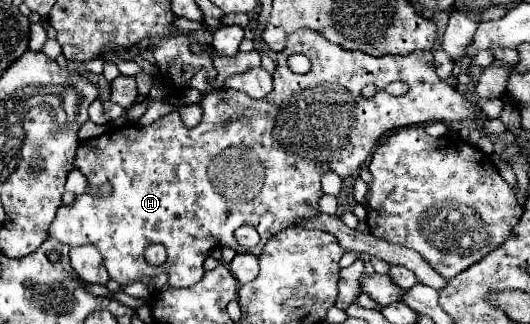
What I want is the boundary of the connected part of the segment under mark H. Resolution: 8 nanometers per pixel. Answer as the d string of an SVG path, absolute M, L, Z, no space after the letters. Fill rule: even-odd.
M299 29L297 33L289 35L287 39L287 49L283 49L279 53L279 61L277 61L277 67L275 67L275 73L273 73L273 79L275 79L275 87L273 91L265 97L265 99L251 99L247 93L241 93L241 91L235 91L235 89L219 89L219 91L207 91L203 93L203 99L201 99L201 109L203 109L203 119L193 127L193 129L187 129L181 115L179 113L169 113L169 115L163 115L159 117L155 123L151 125L145 125L145 127L139 127L139 125L123 125L115 131L109 133L103 133L101 137L95 137L95 139L89 139L89 141L83 141L77 149L77 155L75 155L75 167L81 169L81 173L87 177L91 189L97 189L97 187L103 187L103 185L111 185L111 193L109 195L103 195L101 199L91 199L91 193L83 193L83 195L77 195L77 199L73 201L73 205L63 205L61 209L57 209L57 217L53 221L53 225L49 227L49 235L53 235L55 239L59 239L63 245L67 247L81 247L81 245L95 245L99 249L99 253L103 255L103 261L105 261L105 267L107 267L107 273L111 279L115 279L121 287L125 285L131 285L135 281L141 281L145 277L157 277L159 273L169 273L169 285L171 287L191 287L195 285L201 275L203 275L203 261L205 261L205 253L209 253L215 245L227 245L231 249L235 249L237 253L247 253L251 251L253 255L259 255L261 253L261 247L281 229L287 229L287 227L293 227L295 223L299 221L305 221L305 219L311 219L311 217L317 217L319 215L319 209L317 209L317 203L319 199L323 197L323 189L321 189L321 177L327 173L327 171L333 171L337 173L339 177L347 179L347 177L357 177L357 171L369 161L371 157L371 151L373 147L377 145L379 137L395 127L407 127L407 125L419 125L419 123L429 123L429 121L463 121L463 119L475 119L475 117L481 117L483 113L477 111L477 105L473 105L471 101L465 99L465 95L461 95L457 89L453 89L447 81L443 81L441 77L437 77L435 73L435 67L433 67L433 55L431 51L413 51L405 57L393 57L393 55L387 55L387 57L371 57L371 55L365 55L363 51L345 51L343 47L327 41L321 33L317 31L309 31L309 29ZM291 53L303 53L309 57L311 61L311 71L305 73L305 75L295 75L289 67L287 67L287 57ZM393 81L403 81L409 85L409 91L401 97L395 97L395 95L389 95L385 91L385 87ZM365 85L375 85L377 87L377 93L373 97L363 97L361 91ZM241 225L251 225L257 229L257 233L261 235L261 243L253 249L247 249L247 247L241 247L237 241L235 241L235 229L239 229ZM151 243L161 243L165 245L167 249L167 261L159 267L155 265L149 265L147 259L145 259L145 249L151 245Z

